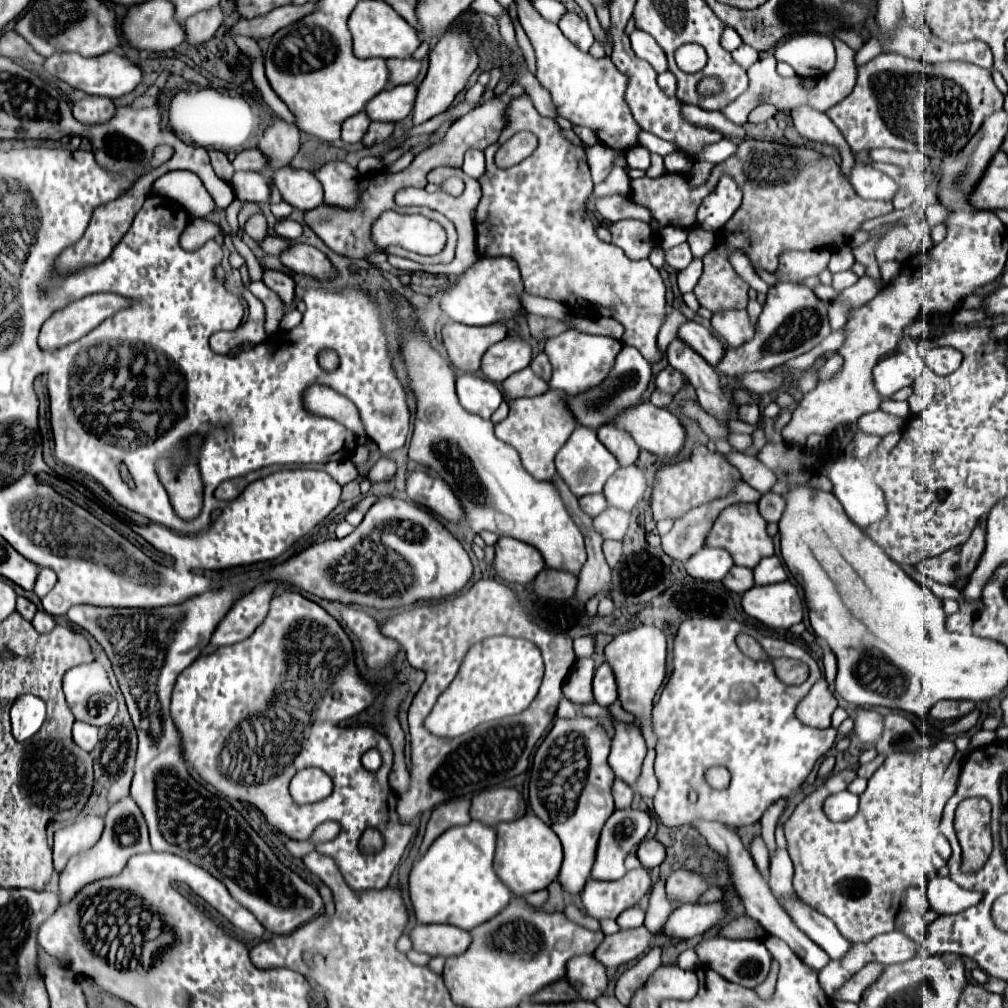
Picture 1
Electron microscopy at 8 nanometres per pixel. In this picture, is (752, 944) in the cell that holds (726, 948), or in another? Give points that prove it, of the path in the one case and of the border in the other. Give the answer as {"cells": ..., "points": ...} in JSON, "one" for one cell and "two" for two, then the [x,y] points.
{"cells":"one","points":[[739,945]]}

